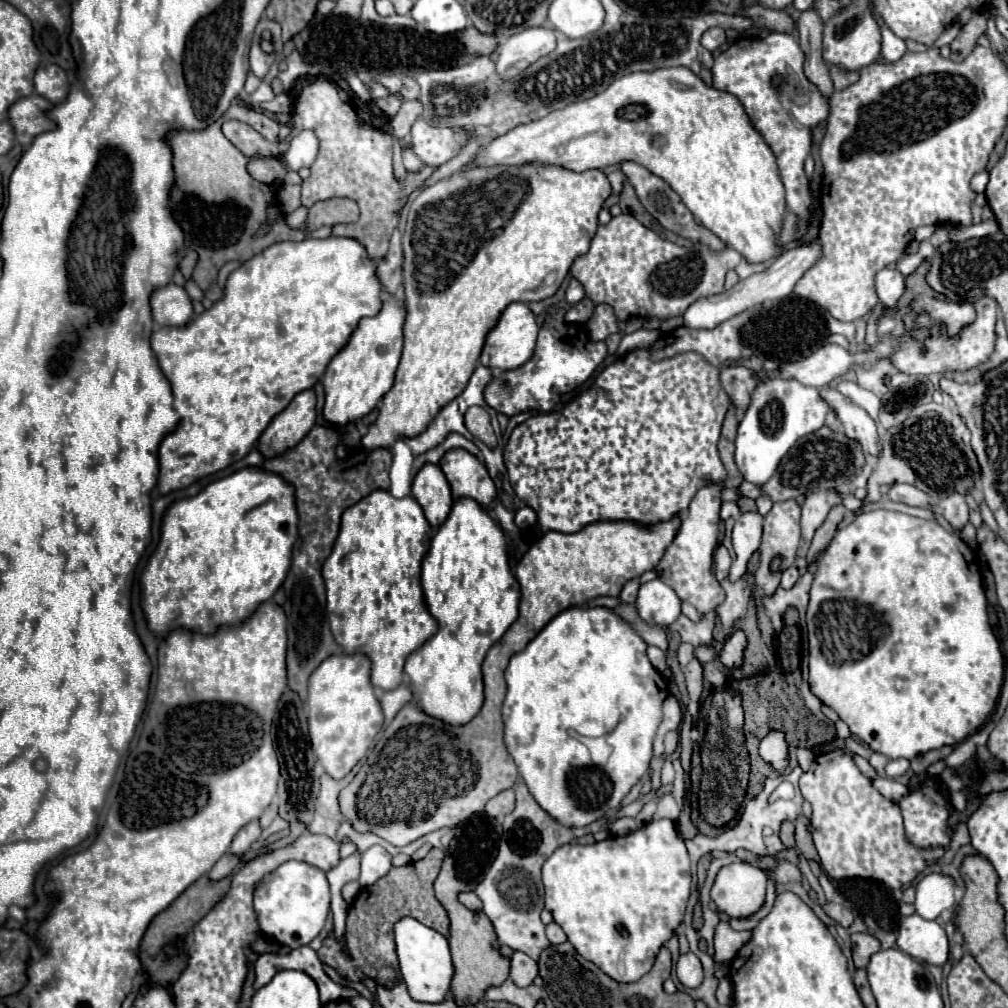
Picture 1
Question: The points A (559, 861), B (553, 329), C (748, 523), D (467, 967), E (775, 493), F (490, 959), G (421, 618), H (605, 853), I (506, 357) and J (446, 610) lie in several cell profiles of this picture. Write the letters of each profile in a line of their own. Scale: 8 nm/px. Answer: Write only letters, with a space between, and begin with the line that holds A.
A H
B
C
D F
E
G
I
J

